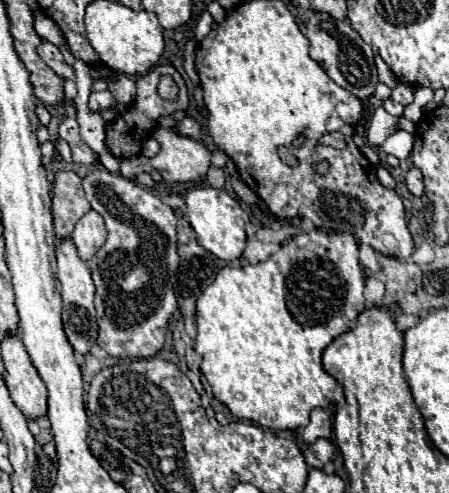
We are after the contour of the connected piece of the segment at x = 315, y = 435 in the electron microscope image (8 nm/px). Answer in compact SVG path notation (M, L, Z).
M313 409L311 411L311 423L303 431L305 443L315 443L321 437L329 439L331 437L331 427L333 427L331 415L325 409Z

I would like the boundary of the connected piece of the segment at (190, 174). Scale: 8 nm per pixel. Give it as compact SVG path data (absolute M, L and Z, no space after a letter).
M163 127L155 128L150 136L161 143L161 151L151 159L143 157L143 155L131 157L131 159L119 159L119 163L121 163L119 173L123 177L133 179L137 173L141 173L141 171L151 173L153 169L157 169L167 183L179 183L179 181L187 183L187 181L197 181L197 179L205 177L205 173L207 173L207 169L211 165L211 161L209 161L211 153L207 151L207 147L203 143L193 141L189 137L183 137L183 135L175 135L171 129L163 129Z

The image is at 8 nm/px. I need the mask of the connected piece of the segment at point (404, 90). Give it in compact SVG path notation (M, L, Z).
M399 83L395 89L393 89L393 95L391 99L401 103L403 107L407 107L409 103L413 103L413 93L415 93L415 87L409 85L409 83Z

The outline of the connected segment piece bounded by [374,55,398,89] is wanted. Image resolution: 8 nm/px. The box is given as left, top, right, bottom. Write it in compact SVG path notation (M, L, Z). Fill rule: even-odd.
M375 55L374 61L377 67L379 81L393 89L398 83L396 76L380 56Z

